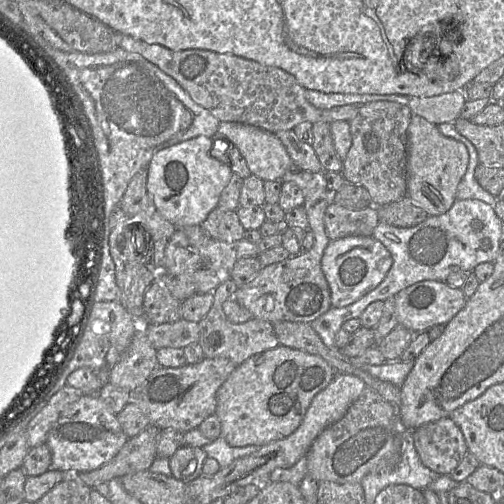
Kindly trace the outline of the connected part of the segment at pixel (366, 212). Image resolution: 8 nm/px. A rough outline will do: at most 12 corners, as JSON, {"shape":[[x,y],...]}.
{"shape":[[332,202],[324,215],[331,241],[372,236],[374,205],[350,210]]}

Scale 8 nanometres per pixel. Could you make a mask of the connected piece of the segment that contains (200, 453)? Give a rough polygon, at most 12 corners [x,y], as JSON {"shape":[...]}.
{"shape":[[181,446],[169,458],[172,476],[198,478],[207,457],[201,447]]}

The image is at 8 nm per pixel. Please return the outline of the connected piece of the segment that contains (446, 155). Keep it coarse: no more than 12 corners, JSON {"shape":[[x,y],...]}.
{"shape":[[413,115],[407,197],[446,213],[467,171],[466,146]]}

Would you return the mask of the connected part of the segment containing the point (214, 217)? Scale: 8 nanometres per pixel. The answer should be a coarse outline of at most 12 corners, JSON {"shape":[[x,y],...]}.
{"shape":[[219,207],[201,227],[212,239],[228,243],[245,232],[236,211]]}

